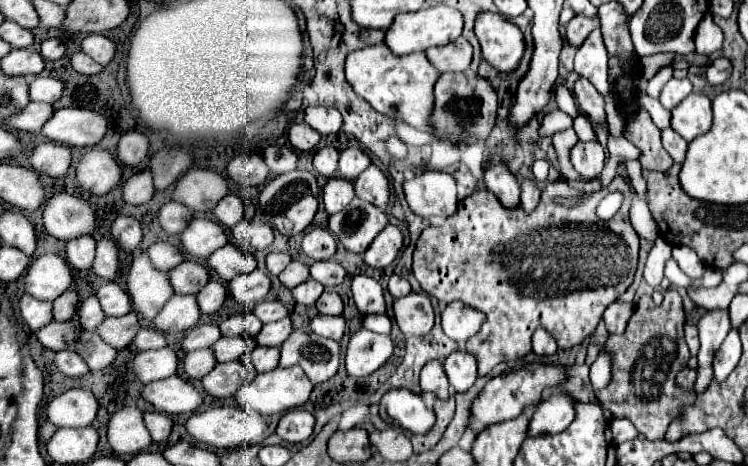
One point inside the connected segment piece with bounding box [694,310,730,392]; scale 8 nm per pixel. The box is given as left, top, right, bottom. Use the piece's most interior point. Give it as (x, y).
(713, 326)

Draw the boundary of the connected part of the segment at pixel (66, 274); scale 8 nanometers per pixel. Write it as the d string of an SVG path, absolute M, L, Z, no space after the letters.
M44 254L36 258L26 274L26 292L38 300L54 302L72 284L72 272L64 258Z

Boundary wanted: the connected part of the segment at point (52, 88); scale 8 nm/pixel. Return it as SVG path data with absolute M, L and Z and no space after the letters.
M36 76L30 82L30 100L34 100L34 102L54 104L56 100L60 100L62 92L64 92L64 82L56 80L56 78Z

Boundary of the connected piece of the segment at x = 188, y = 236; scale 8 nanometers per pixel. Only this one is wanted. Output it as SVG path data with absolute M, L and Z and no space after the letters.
M194 218L180 238L186 252L196 258L208 258L228 242L224 228L218 222L206 218Z

